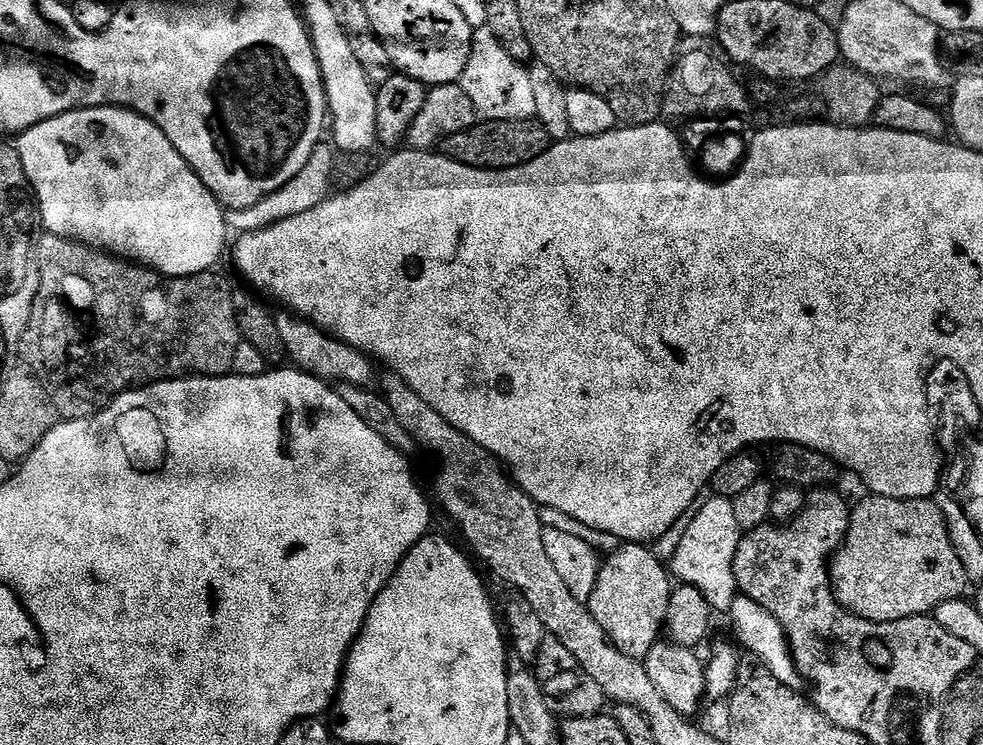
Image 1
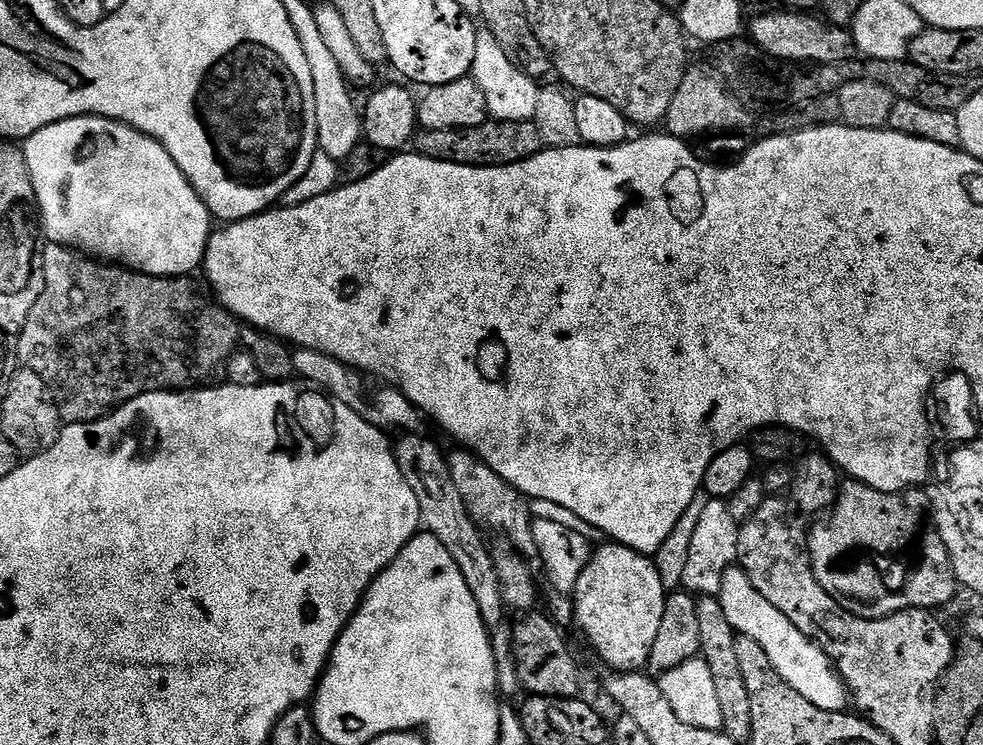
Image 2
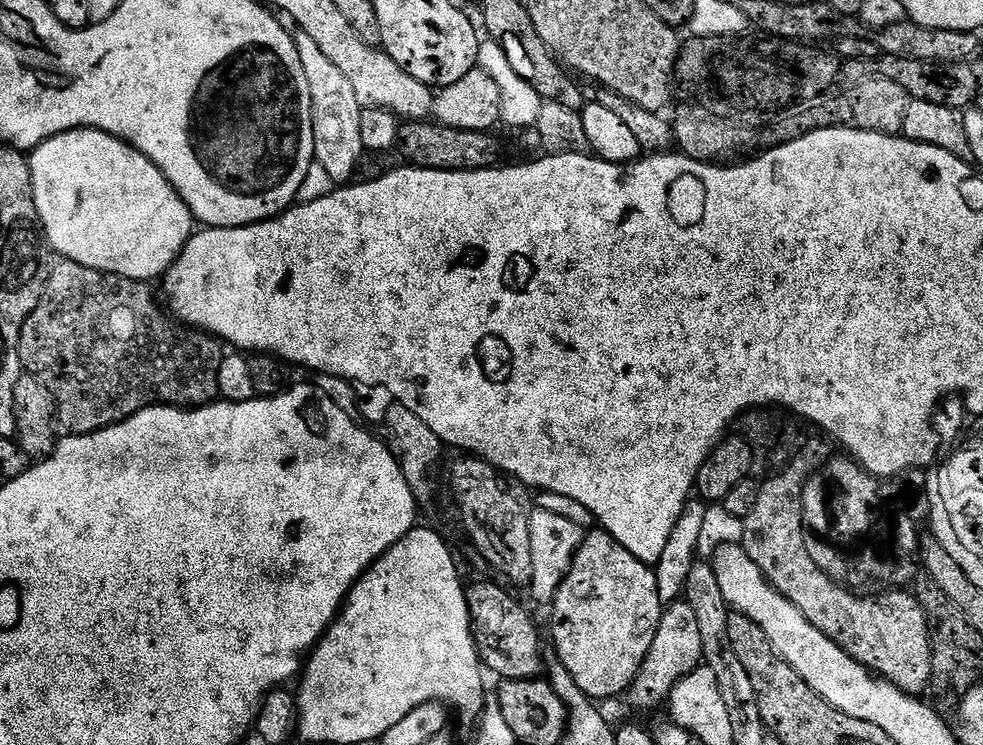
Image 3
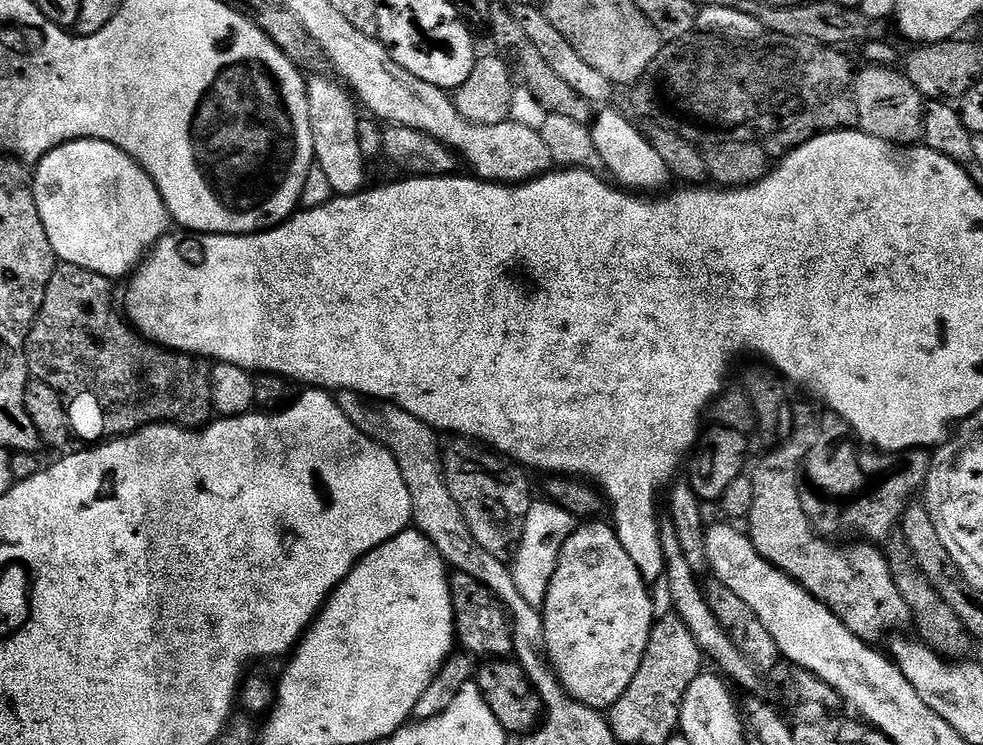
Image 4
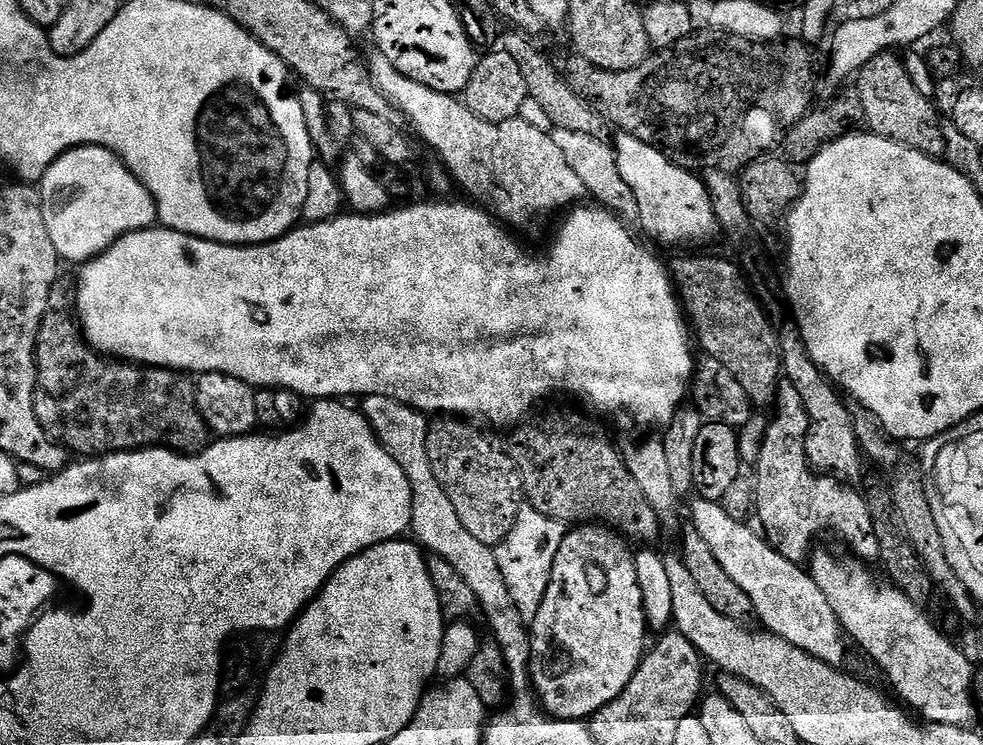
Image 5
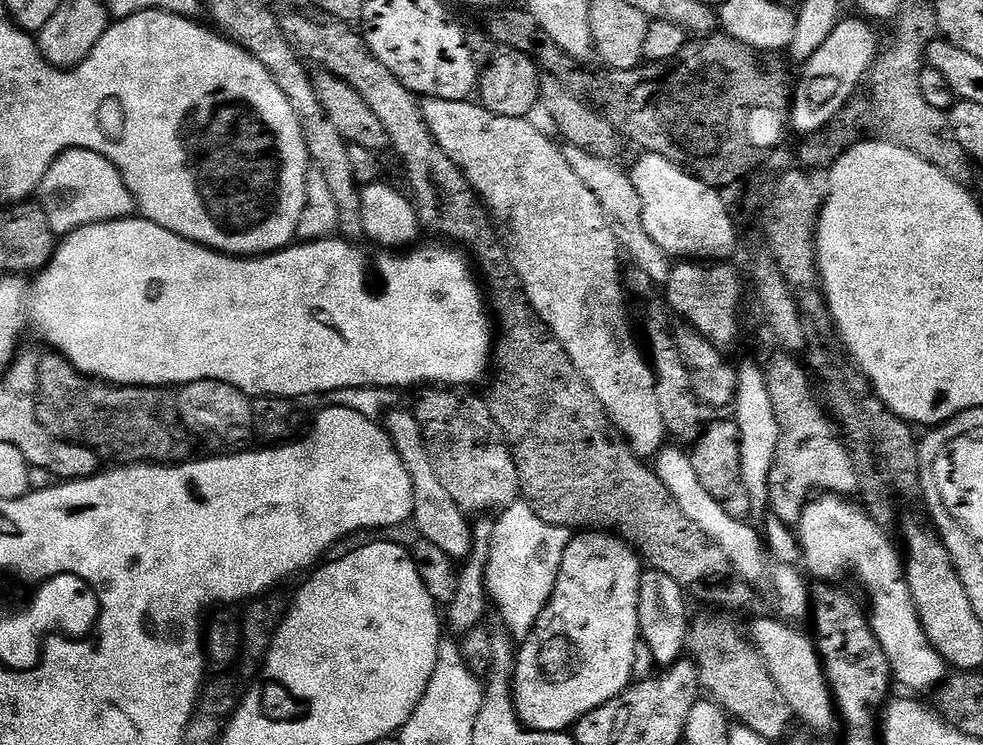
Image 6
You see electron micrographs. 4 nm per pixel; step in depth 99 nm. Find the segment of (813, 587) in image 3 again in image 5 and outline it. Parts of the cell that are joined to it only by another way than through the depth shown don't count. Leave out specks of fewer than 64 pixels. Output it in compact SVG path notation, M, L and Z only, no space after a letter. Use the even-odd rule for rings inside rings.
M780 384L774 412L776 417L767 421L760 453L754 463L754 516L757 521L760 519L758 528L764 539L774 550L778 550L778 554L782 554L782 558L803 565L813 551L812 543L823 532L833 532L848 543L847 551L853 557L864 562L879 561L878 534L874 534L874 522L870 518L867 499L852 489L855 487L833 477L817 474L808 466L808 415L802 402L802 394L798 394L792 384Z

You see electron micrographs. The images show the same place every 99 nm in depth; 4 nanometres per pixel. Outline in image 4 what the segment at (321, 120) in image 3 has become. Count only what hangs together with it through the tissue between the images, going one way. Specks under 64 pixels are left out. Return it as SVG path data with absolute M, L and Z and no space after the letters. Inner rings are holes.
M328 76L307 77L310 126L316 151L315 163L326 173L326 179L329 180L336 196L353 196L365 187L366 157L358 146L358 122L361 117L356 113L358 104L353 93L339 79L336 80L331 80Z

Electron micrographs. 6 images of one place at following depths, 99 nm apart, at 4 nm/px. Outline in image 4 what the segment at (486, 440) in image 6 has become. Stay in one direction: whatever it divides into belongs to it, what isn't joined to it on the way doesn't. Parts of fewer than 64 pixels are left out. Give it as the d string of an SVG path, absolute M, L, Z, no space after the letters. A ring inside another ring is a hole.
M467 438L453 439L453 444L443 449L444 477L448 483L462 518L474 534L474 542L501 558L513 555L514 549L522 538L524 519L530 510L534 493L528 485L529 473L521 465L473 442Z

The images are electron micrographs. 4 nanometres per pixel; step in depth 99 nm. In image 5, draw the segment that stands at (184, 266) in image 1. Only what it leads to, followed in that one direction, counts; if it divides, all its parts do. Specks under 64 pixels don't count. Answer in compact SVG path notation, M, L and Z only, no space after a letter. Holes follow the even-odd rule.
M81 146L63 152L38 181L42 218L61 261L87 262L105 252L120 236L157 223L156 203L138 178L113 152Z

